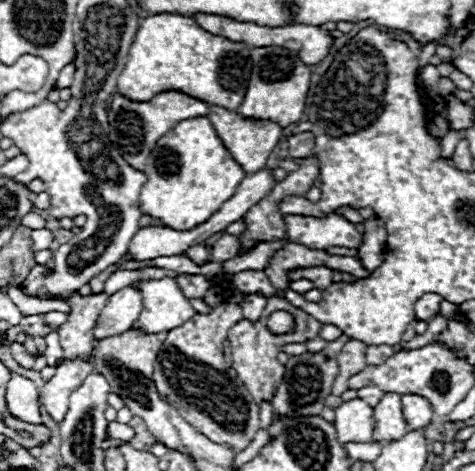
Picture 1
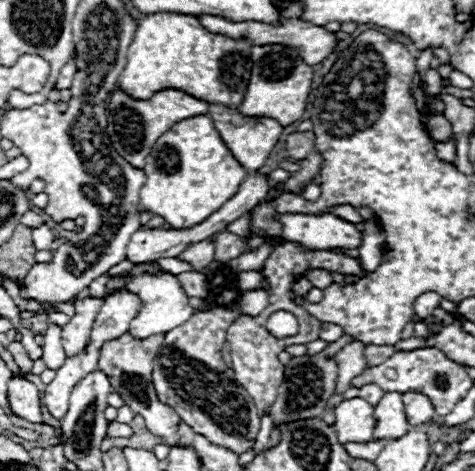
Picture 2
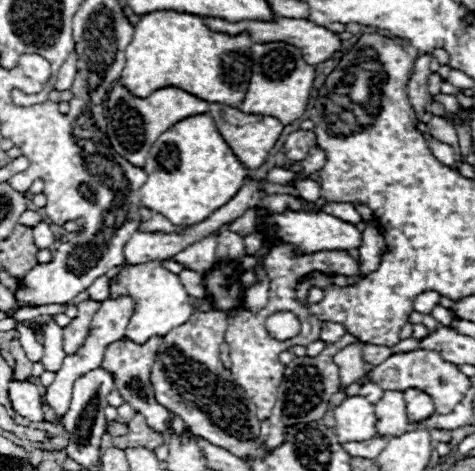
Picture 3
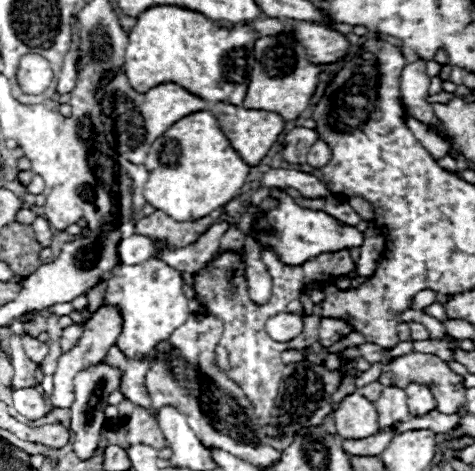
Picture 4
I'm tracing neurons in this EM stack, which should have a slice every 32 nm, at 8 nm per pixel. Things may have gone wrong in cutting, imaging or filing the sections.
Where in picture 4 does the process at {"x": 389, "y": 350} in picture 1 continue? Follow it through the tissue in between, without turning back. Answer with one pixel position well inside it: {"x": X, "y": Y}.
{"x": 370, "y": 352}

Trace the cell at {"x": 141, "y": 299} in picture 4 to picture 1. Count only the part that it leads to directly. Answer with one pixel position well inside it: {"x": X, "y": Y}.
{"x": 165, "y": 309}

